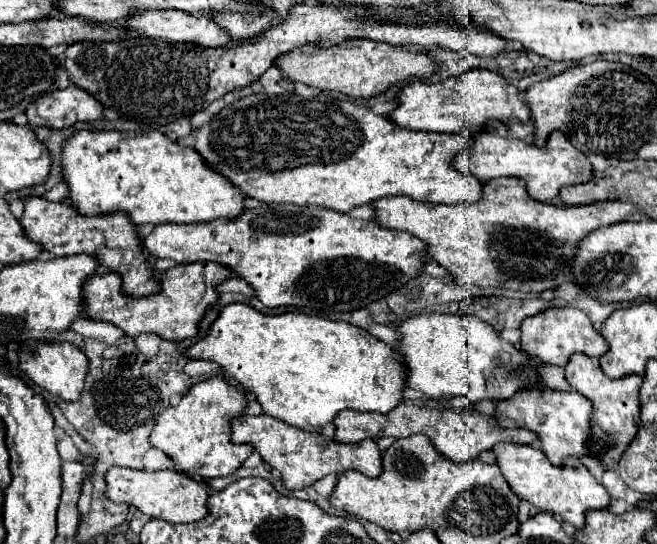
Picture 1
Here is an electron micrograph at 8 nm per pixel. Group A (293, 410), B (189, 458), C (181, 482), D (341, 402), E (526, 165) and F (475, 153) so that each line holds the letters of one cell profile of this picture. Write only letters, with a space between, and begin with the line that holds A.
A D
B
C
E F

